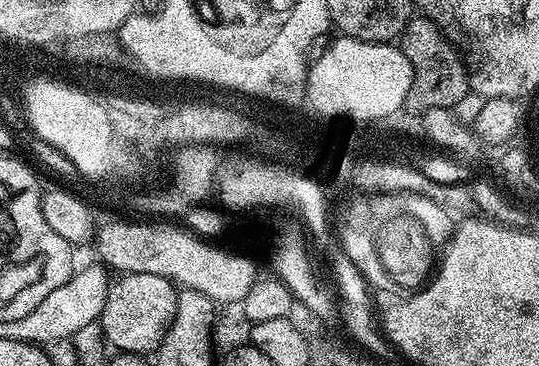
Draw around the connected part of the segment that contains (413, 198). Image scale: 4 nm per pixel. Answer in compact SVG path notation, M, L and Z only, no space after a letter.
M413 191L389 192L354 200L338 229L339 242L373 290L390 286L416 291L431 276L436 261L434 243L445 244L454 234L456 221L443 204L431 198Z

